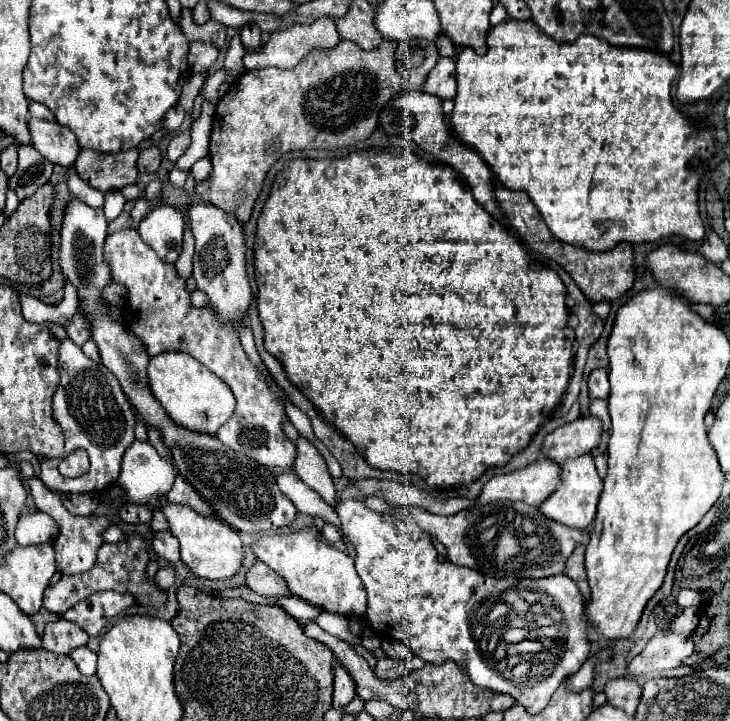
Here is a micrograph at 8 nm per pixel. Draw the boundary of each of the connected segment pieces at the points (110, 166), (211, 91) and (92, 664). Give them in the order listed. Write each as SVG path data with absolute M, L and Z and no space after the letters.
M138 148L118 154L98 154L90 150L80 150L74 170L82 180L86 180L92 188L100 192L120 190L122 186L136 182L136 158Z
M226 68L216 70L214 74L210 74L206 78L206 84L204 84L204 98L210 100L210 102L216 102L218 100L218 86L222 82L226 82L226 78L228 78L228 70Z
M78 646L72 652L68 652L68 656L74 660L74 664L82 674L92 676L96 672L96 654L88 650L88 646Z

